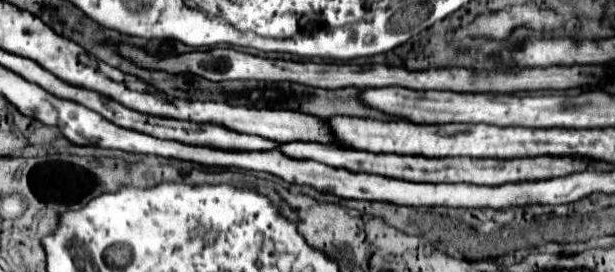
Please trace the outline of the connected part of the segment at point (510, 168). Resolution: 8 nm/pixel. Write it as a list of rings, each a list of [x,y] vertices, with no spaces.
[[[288,142],[278,148],[290,158],[310,158],[322,162],[332,168],[346,168],[350,172],[366,172],[380,174],[386,178],[400,178],[410,182],[468,182],[480,186],[500,186],[506,182],[522,182],[522,180],[548,180],[556,176],[566,176],[572,172],[588,170],[584,160],[572,158],[550,158],[550,156],[534,156],[534,158],[426,158],[426,156],[402,156],[402,154],[372,154],[362,150],[344,148],[338,144],[316,144],[316,142]]]

